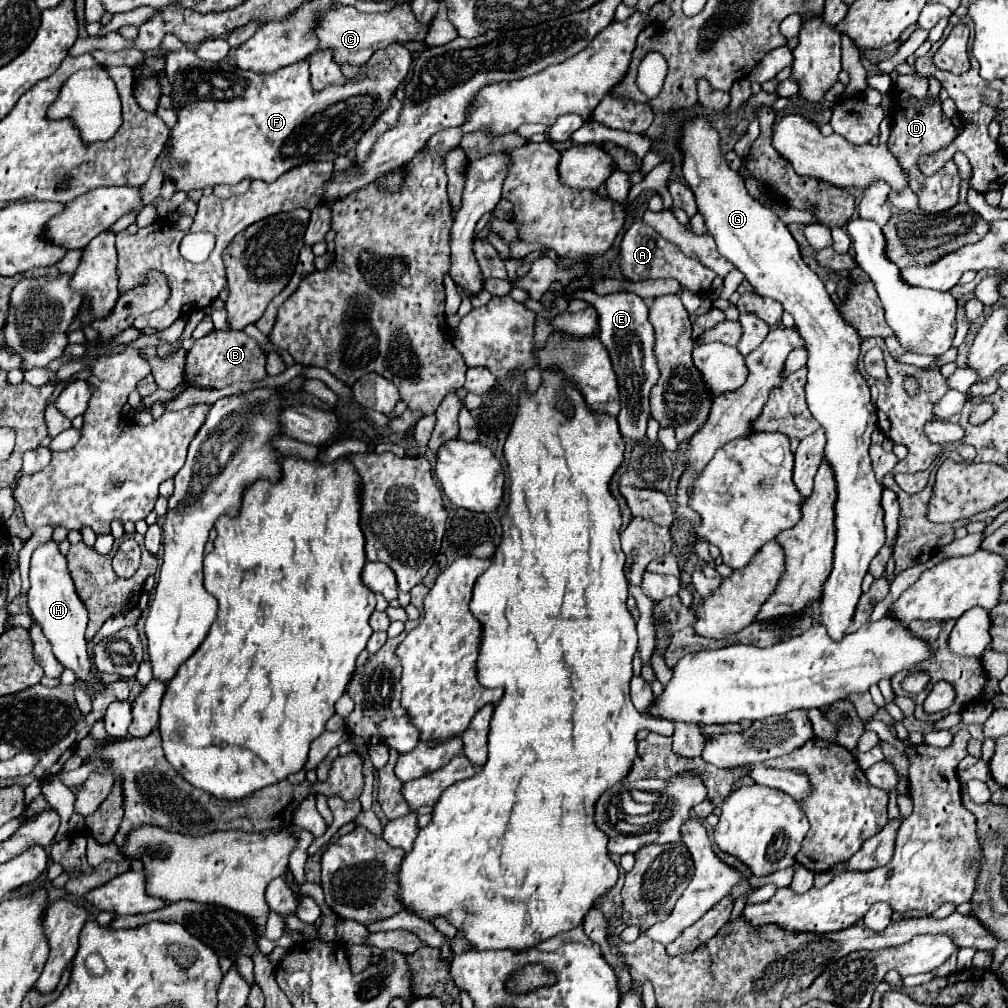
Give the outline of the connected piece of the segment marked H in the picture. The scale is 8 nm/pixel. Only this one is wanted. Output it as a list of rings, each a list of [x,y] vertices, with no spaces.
[[[50,541],[46,545],[40,545],[30,561],[30,591],[28,591],[28,607],[30,615],[36,619],[36,623],[42,627],[46,639],[54,647],[56,659],[76,673],[76,679],[82,681],[90,693],[102,693],[104,681],[92,673],[92,661],[86,649],[86,607],[82,607],[82,601],[78,599],[74,591],[74,583],[66,569],[66,557],[58,551],[58,543]]]

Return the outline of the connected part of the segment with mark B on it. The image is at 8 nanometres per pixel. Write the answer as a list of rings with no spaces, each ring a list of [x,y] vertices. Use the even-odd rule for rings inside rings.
[[[213,330],[194,343],[194,347],[186,354],[185,361],[186,383],[198,387],[212,387],[220,389],[230,383],[238,381],[262,381],[266,377],[264,365],[266,355],[260,351],[258,343],[248,337],[244,331],[219,331]]]

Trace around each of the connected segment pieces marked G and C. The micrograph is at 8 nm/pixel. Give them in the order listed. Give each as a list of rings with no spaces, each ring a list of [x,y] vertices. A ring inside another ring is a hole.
[[[706,117],[686,119],[680,127],[678,147],[682,151],[682,173],[692,189],[698,211],[704,217],[708,233],[714,237],[718,251],[734,263],[746,281],[762,297],[772,297],[788,311],[804,341],[808,353],[806,405],[814,419],[826,431],[826,461],[836,479],[836,549],[834,569],[822,589],[820,623],[834,641],[844,637],[854,607],[860,599],[860,583],[868,573],[868,565],[882,549],[884,511],[880,505],[882,485],[878,485],[868,455],[870,435],[878,429],[876,407],[870,401],[870,387],[860,375],[856,361],[860,355],[860,337],[856,329],[844,321],[838,307],[824,289],[822,279],[802,261],[798,243],[790,235],[782,219],[752,195],[748,195],[740,173],[732,171],[720,149],[720,137]]]
[[[408,3],[392,9],[390,13],[360,13],[354,7],[338,5],[330,11],[322,11],[318,17],[318,25],[314,35],[318,37],[320,51],[332,51],[334,61],[338,65],[366,65],[370,57],[392,45],[392,43],[406,43],[406,41],[424,41],[428,29],[414,19],[414,13]]]

